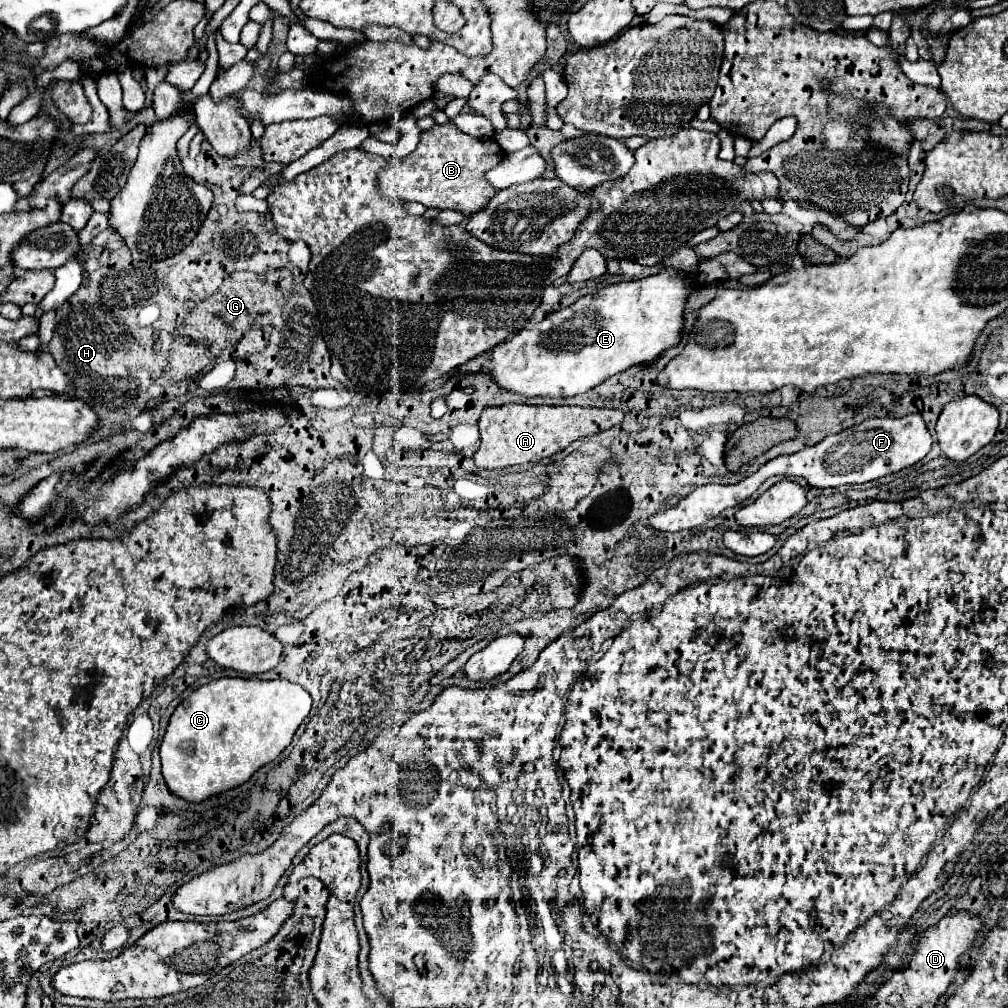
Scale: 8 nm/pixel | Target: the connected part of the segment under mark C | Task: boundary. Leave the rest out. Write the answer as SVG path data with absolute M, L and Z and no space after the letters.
M222 677L198 687L190 697L186 697L172 713L166 727L164 741L160 745L162 757L162 777L166 787L192 803L202 803L222 791L234 789L246 783L260 767L272 763L292 741L296 729L310 713L312 697L300 685L290 681L260 681L260 679L240 679Z

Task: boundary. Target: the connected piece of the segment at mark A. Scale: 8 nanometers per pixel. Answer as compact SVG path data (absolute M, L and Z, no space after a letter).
M506 403L498 407L488 407L480 415L480 435L482 443L472 455L476 467L480 469L502 469L510 465L536 463L542 461L570 443L584 439L588 435L606 431L624 419L620 409L596 409L596 407L554 407L554 405L516 405Z

